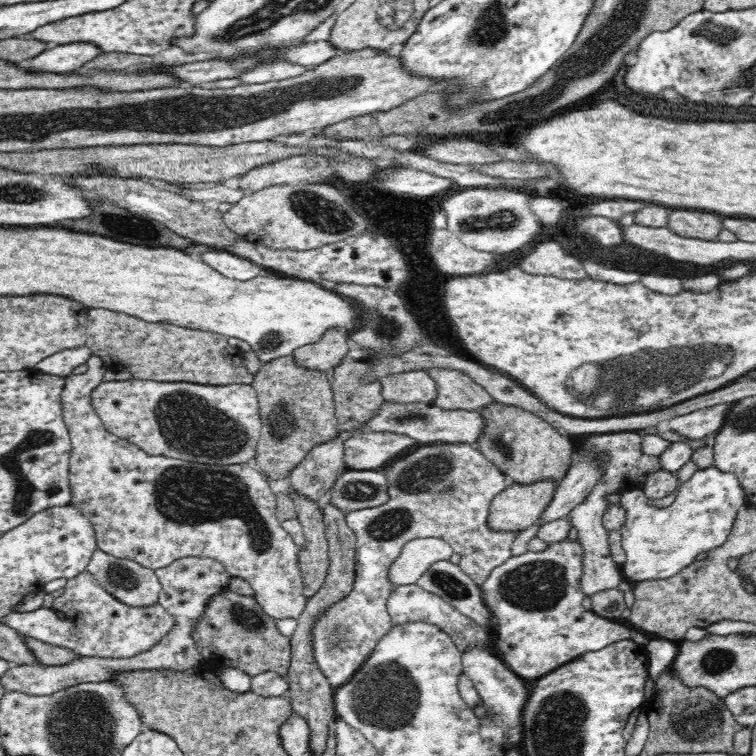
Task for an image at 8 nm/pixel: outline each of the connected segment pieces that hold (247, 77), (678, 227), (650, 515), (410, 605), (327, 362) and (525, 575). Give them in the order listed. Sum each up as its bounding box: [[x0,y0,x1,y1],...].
[[240,60,315,84],[668,210,722,240],[618,466,748,583],[388,584,490,652],[293,330,348,375],[480,538,631,683]]

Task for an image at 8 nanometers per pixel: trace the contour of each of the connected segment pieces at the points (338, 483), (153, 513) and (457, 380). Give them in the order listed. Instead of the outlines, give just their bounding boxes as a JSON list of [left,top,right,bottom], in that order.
[[325,470,391,512],[61,354,308,619],[426,365,497,411]]

